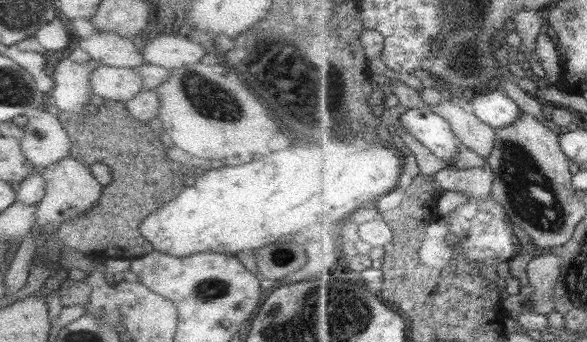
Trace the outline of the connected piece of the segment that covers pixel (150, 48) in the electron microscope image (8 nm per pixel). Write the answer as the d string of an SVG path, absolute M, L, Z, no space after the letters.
M158 36L142 42L150 42L148 46L141 46L141 52L146 64L164 67L169 71L192 64L200 63L206 55L205 50L198 42L193 42L189 37Z

